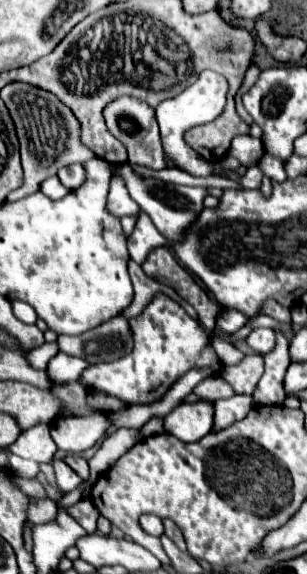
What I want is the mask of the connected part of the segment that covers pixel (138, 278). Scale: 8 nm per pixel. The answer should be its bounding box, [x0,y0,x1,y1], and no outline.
[122,262,197,320]

